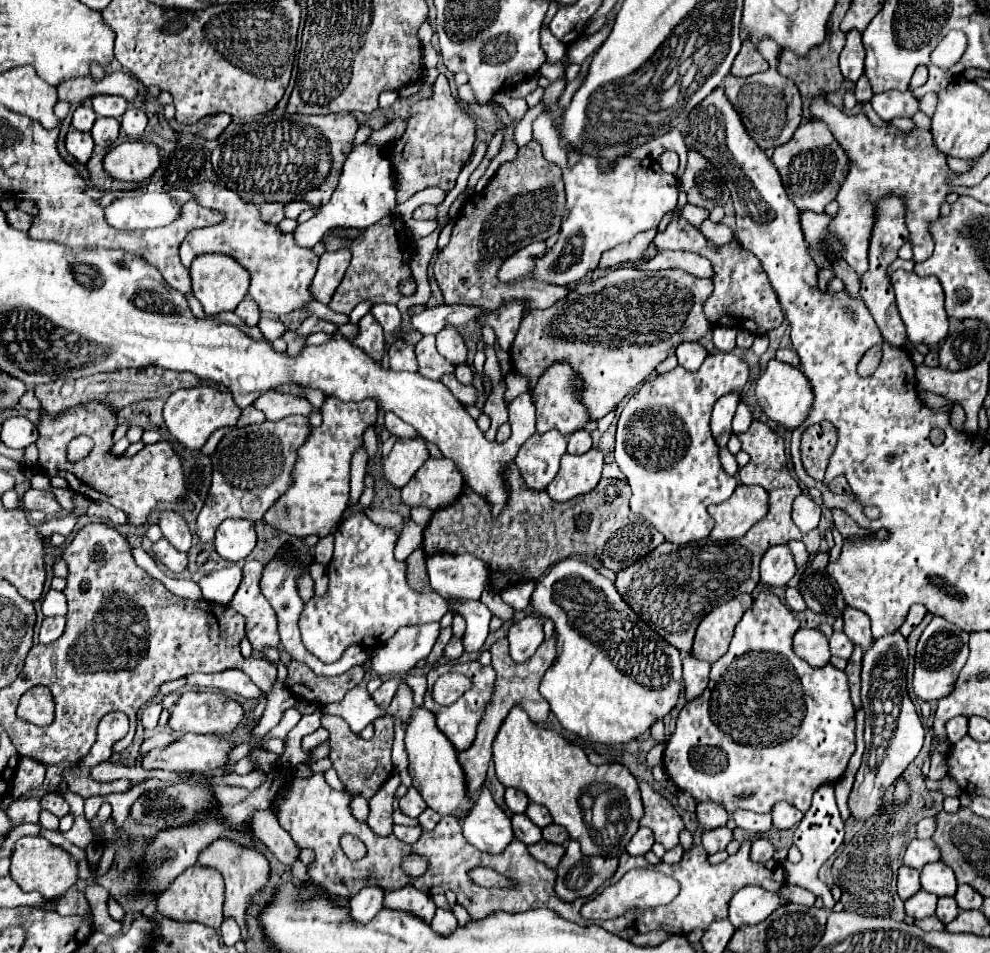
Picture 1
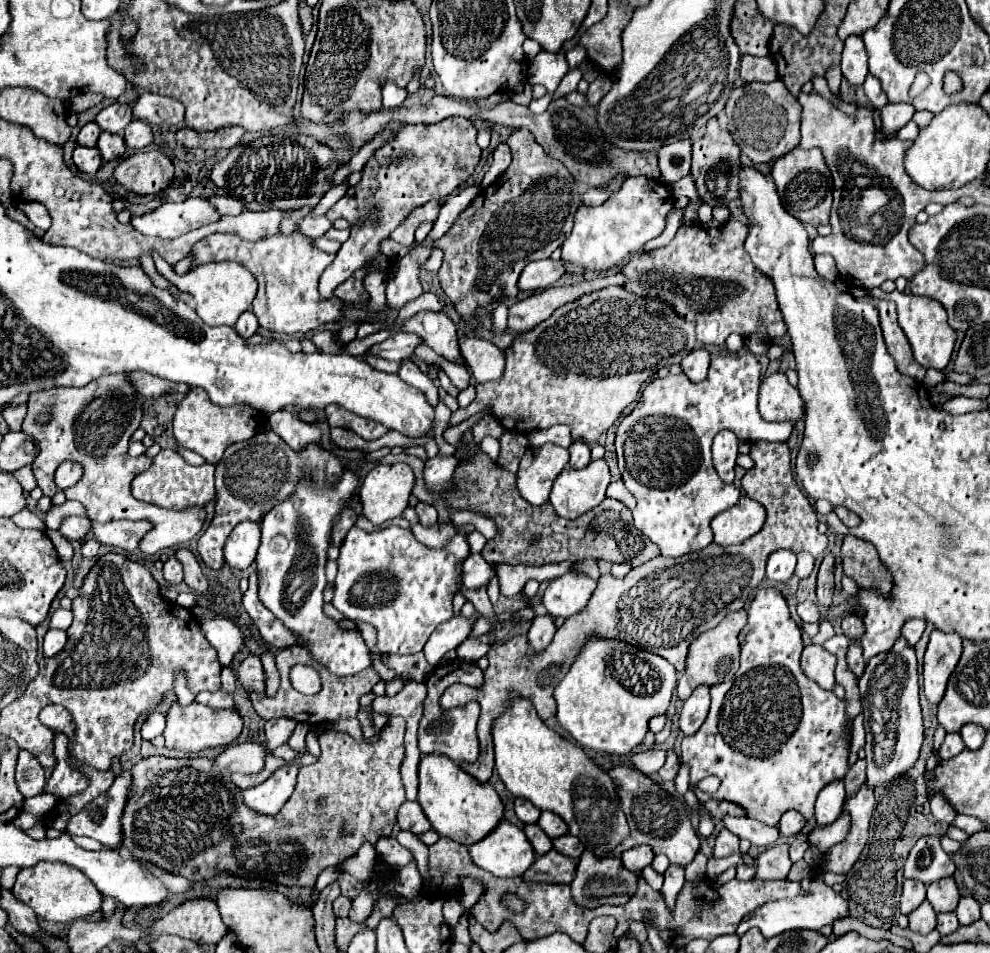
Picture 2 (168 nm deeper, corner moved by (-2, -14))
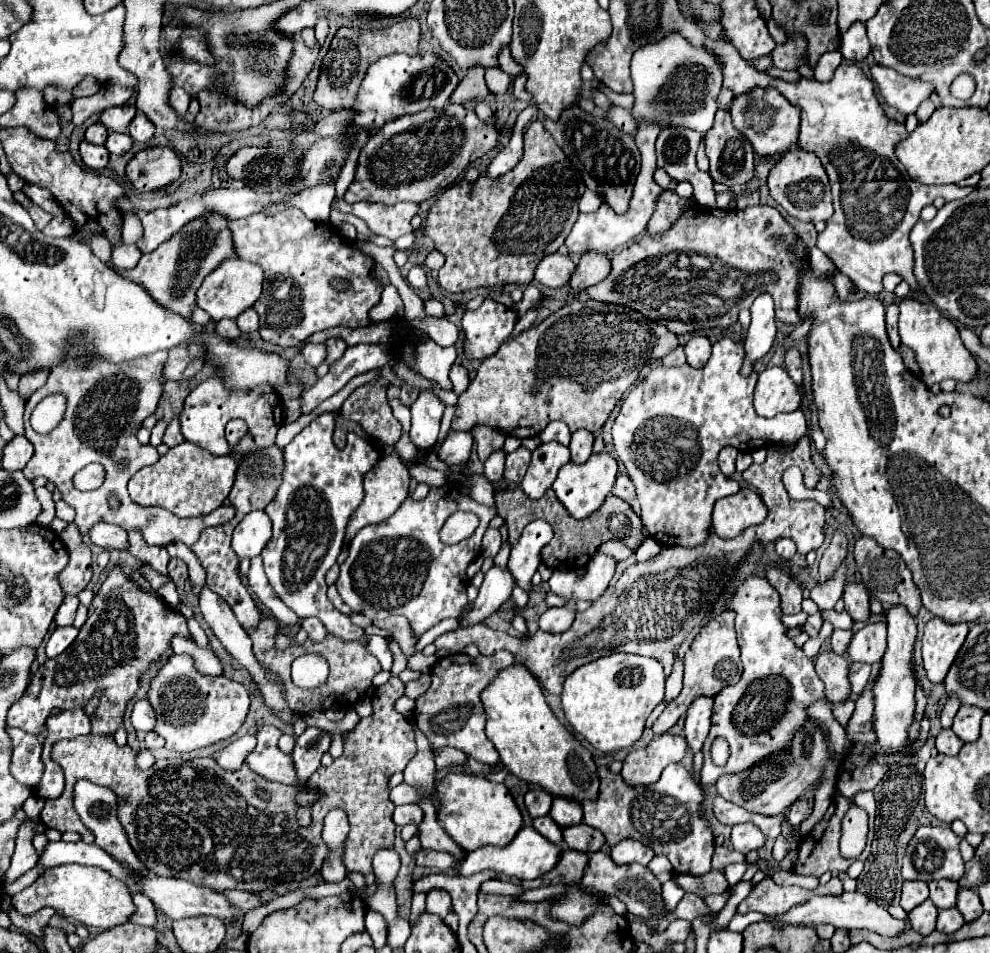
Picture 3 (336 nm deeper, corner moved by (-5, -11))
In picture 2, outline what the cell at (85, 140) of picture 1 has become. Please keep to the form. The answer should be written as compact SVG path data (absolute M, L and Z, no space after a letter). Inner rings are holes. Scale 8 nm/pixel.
M77 146L75 152L73 152L73 162L75 162L79 172L95 174L99 170L99 166L101 166L101 154L99 154L97 148Z

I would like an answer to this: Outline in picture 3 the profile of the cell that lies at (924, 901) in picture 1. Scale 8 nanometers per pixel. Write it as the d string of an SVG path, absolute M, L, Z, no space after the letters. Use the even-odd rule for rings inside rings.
M928 899L908 913L908 923L914 931L918 931L922 935L930 935L936 929L936 917L938 917L938 909Z

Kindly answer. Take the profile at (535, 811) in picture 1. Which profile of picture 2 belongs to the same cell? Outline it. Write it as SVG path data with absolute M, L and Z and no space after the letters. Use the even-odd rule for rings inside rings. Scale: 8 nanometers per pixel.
M545 810L545 812L541 812L541 818L539 818L539 822L537 822L543 830L545 830L545 834L549 836L549 838L557 838L557 836L563 836L563 834L567 834L567 824L555 814L555 812L549 812L549 810Z

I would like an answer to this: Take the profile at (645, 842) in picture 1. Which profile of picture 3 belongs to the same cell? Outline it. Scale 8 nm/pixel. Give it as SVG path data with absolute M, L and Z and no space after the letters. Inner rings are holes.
M624 839L616 847L610 849L610 857L618 865L628 865L628 863L648 865L652 861L652 857L654 857L654 851L652 851L652 847L642 845L640 841Z

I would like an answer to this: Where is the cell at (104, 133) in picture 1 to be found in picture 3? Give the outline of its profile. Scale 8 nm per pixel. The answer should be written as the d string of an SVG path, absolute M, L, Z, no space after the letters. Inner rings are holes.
M108 133L106 149L114 155L124 155L132 147L132 137L128 133Z

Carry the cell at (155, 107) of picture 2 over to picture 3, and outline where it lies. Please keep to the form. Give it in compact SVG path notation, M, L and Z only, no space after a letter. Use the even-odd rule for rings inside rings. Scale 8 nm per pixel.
M174 87L174 89L170 89L168 103L172 105L172 109L176 109L176 113L178 113L180 117L184 117L186 111L188 111L188 105L190 105L190 97L188 97L188 93L186 93L184 89Z

